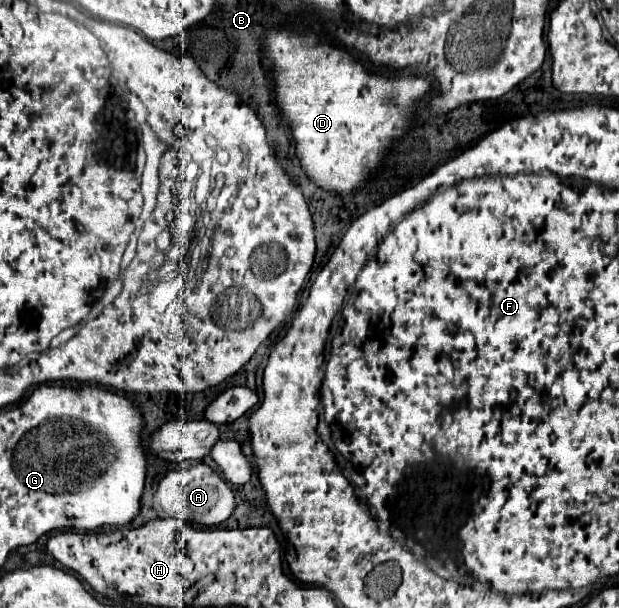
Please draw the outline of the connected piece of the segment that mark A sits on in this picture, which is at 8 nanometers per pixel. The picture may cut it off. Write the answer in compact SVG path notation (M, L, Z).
M200 463L192 469L170 471L158 483L158 491L154 493L154 505L160 509L162 517L176 517L202 527L218 527L236 509L236 499L232 485L228 485L228 481L224 481L212 467Z

